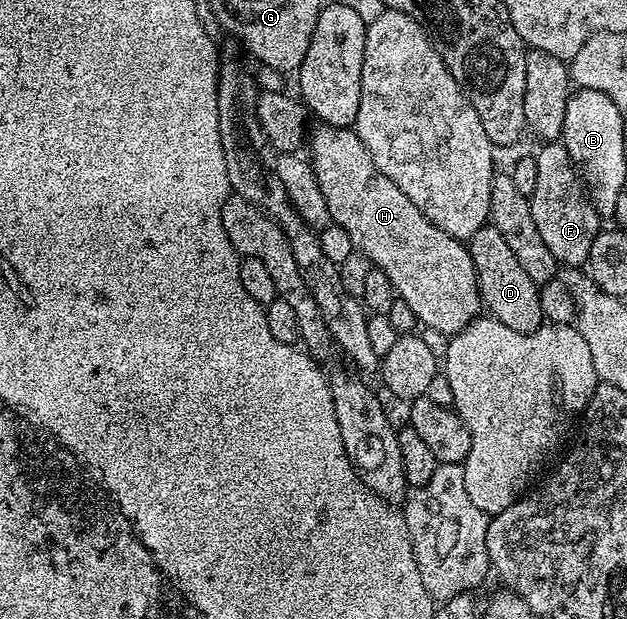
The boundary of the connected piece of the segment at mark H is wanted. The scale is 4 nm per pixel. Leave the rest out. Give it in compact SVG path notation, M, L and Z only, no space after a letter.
M326 126L318 127L317 130L312 142L311 139L309 142L309 159L329 205L331 223L340 224L345 234L349 234L355 249L363 252L371 259L374 267L380 268L389 277L398 299L409 302L409 310L413 310L422 327L432 327L448 337L469 327L471 321L480 315L481 301L468 245L464 241L454 240L433 226L429 218L425 218L425 214L413 206L411 199L389 178L385 178L381 170L377 170L373 158L369 158L369 150L365 150L361 138L354 130Z

